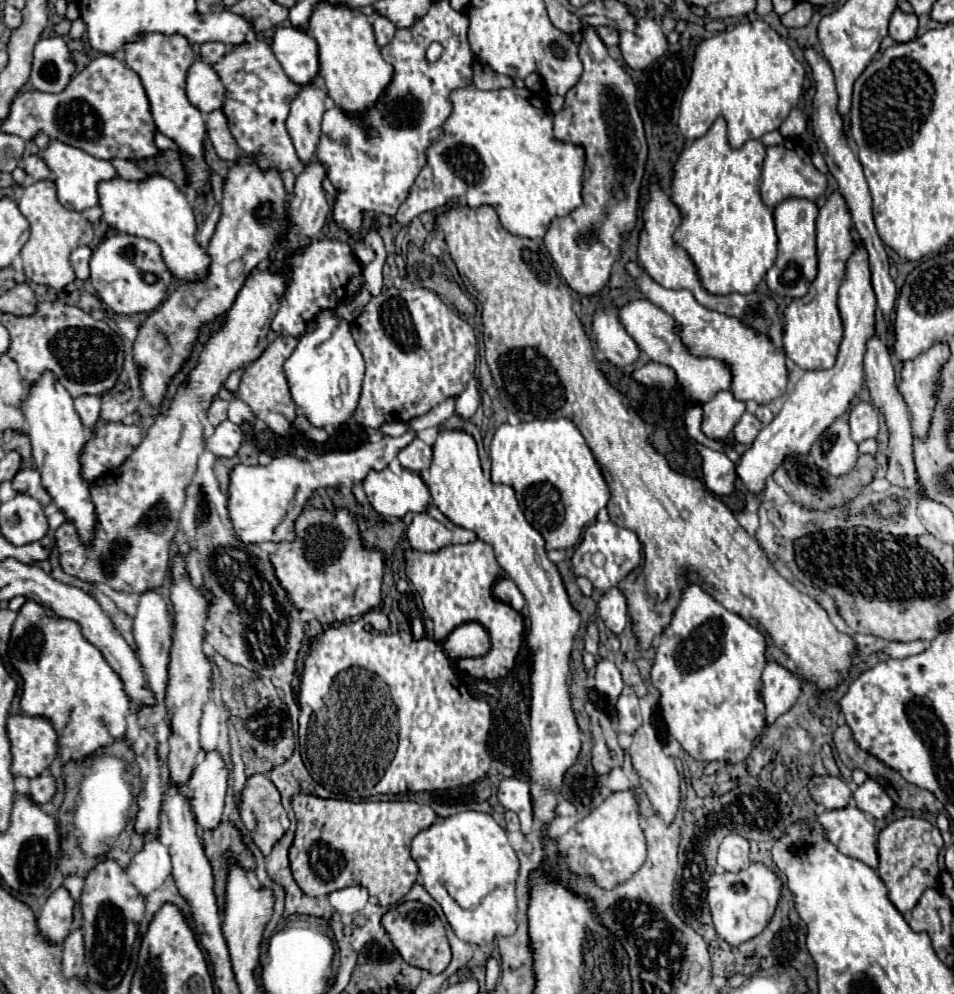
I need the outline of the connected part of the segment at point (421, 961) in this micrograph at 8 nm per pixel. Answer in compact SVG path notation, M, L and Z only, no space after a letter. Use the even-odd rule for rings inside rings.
M403 901L397 907L389 909L381 917L381 925L385 927L389 939L393 941L393 945L397 947L397 951L401 953L401 957L409 965L425 969L429 973L441 973L449 965L449 961L451 961L451 949L449 949L449 941L445 937L445 929L447 935L447 929L451 929L451 926L442 908L441 915L439 915L435 909L433 911L429 905L423 905L419 901ZM439 918L443 923L439 921ZM443 924L445 927L443 927Z

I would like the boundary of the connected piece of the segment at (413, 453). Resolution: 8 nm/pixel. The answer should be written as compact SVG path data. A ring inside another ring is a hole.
M415 439L411 445L407 445L405 449L399 451L401 465L409 471L415 471L415 473L427 471L431 465L431 457L433 457L431 447L425 445L421 439Z

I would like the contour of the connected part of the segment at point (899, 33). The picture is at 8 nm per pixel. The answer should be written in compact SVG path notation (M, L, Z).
M899 7L893 11L889 21L889 35L897 43L905 43L915 39L917 35L917 15L915 13L903 13Z

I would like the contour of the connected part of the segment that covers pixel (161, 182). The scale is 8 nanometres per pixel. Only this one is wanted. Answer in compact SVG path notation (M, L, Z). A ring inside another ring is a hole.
M153 175L147 181L123 181L121 177L115 177L115 179L103 181L99 185L99 205L103 209L103 219L109 223L109 227L113 227L121 233L129 233L129 235L137 235L137 237L155 241L161 247L163 263L169 267L169 273L175 279L191 283L191 281L199 281L199 279L207 277L211 259L197 241L197 221L193 215L193 207L189 205L187 195L181 193L173 181L169 181L167 177L161 177L161 175Z

